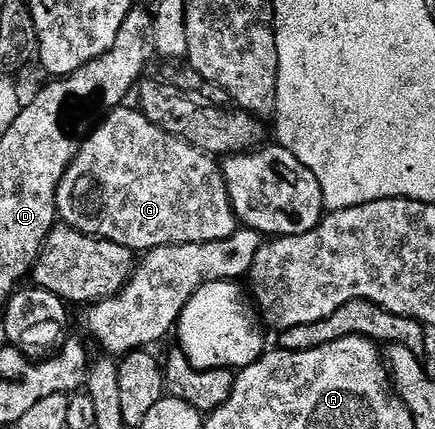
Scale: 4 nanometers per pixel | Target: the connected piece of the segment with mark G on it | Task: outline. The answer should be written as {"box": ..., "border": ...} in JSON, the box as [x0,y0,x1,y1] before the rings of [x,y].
{"box":[56,106,238,254],"border":[[[121,106],[111,109],[99,121],[100,125],[92,132],[92,137],[85,139],[80,145],[80,152],[74,158],[74,162],[69,166],[67,174],[62,178],[62,182],[56,191],[56,214],[57,217],[67,227],[78,230],[87,236],[96,236],[99,240],[109,240],[118,246],[126,246],[132,249],[133,253],[143,254],[150,252],[154,248],[170,246],[171,244],[205,244],[206,242],[218,242],[230,238],[238,230],[236,212],[230,202],[230,194],[227,190],[227,183],[221,172],[221,165],[207,152],[198,150],[186,142],[182,142],[177,136],[170,135],[166,130],[162,130],[156,124],[152,124],[146,119],[144,113],[135,107]]]}

